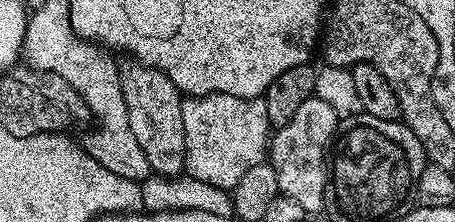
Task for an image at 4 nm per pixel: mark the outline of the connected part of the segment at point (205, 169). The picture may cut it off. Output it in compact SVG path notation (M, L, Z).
M212 93L211 95L195 95L183 98L182 112L184 113L184 149L186 150L185 174L191 175L196 181L205 181L208 185L216 185L220 189L233 192L234 186L252 169L252 165L263 162L267 158L270 140L272 138L272 128L268 121L268 109L265 98L249 99L248 97L236 97L232 93Z

